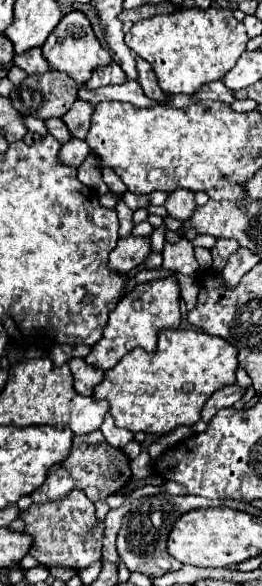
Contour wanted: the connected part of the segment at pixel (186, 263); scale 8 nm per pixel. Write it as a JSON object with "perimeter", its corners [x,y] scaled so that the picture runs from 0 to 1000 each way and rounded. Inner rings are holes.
{"perimeter":[[[748,401],[740,411],[718,411],[710,404],[695,404],[679,415],[634,415],[626,418],[626,428],[618,428],[618,439],[626,439],[626,449],[618,456],[634,462],[672,462],[672,466],[695,466],[714,471],[752,473],[763,468],[763,456],[740,439],[740,422],[794,422],[809,425],[824,404],[809,401]]]}

